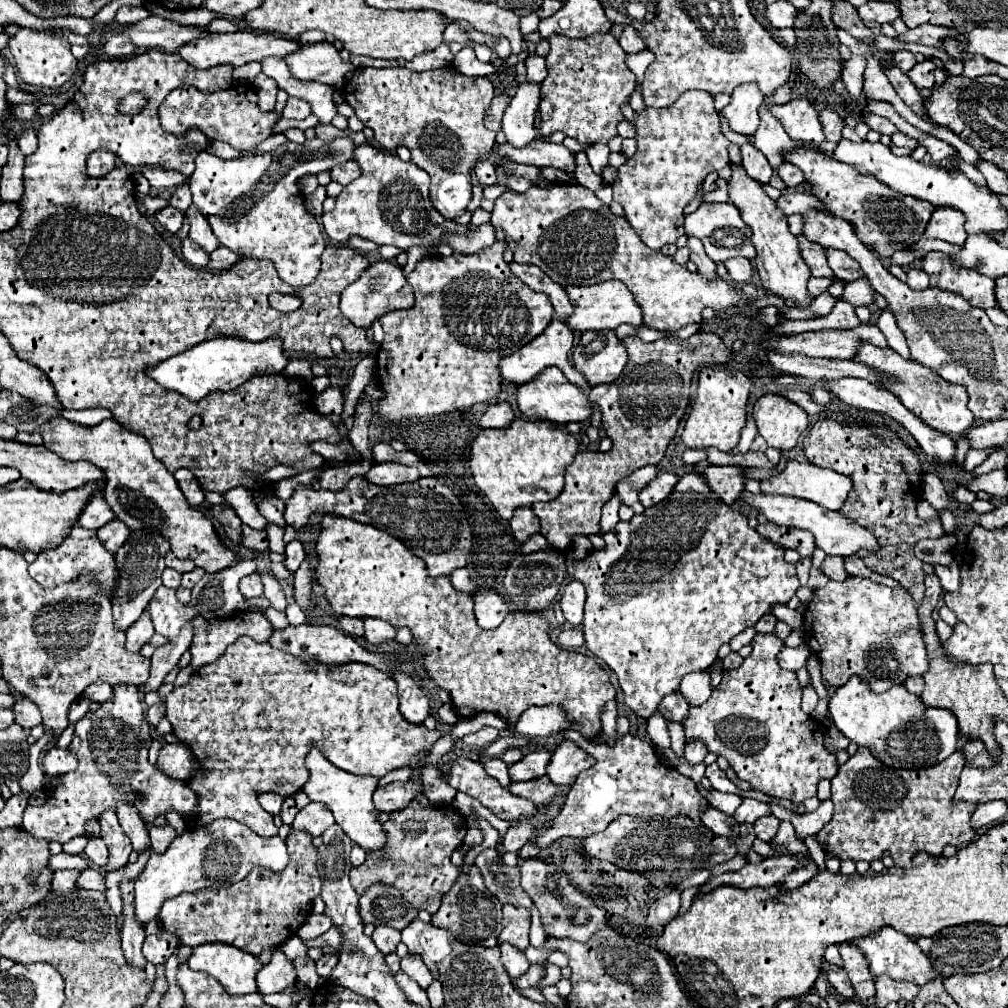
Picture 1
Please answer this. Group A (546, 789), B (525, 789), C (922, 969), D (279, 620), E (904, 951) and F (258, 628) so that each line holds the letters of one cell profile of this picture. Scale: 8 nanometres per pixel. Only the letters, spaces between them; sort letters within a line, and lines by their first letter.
A B
C E
D
F

